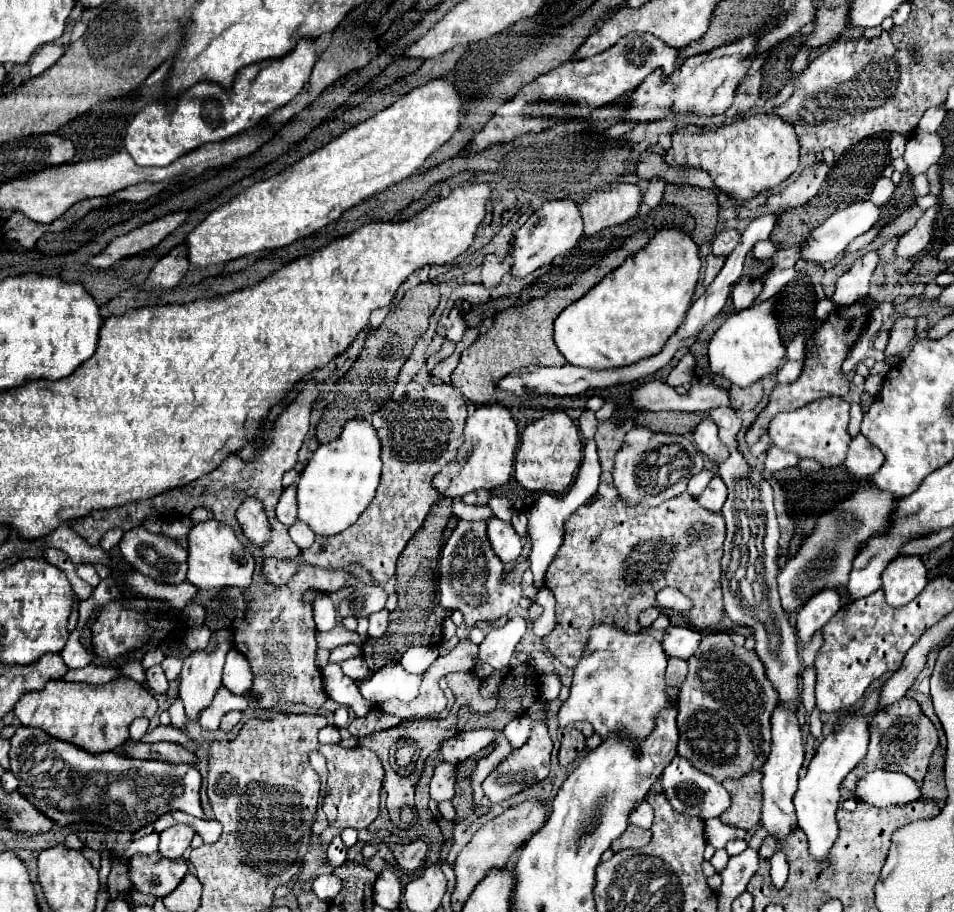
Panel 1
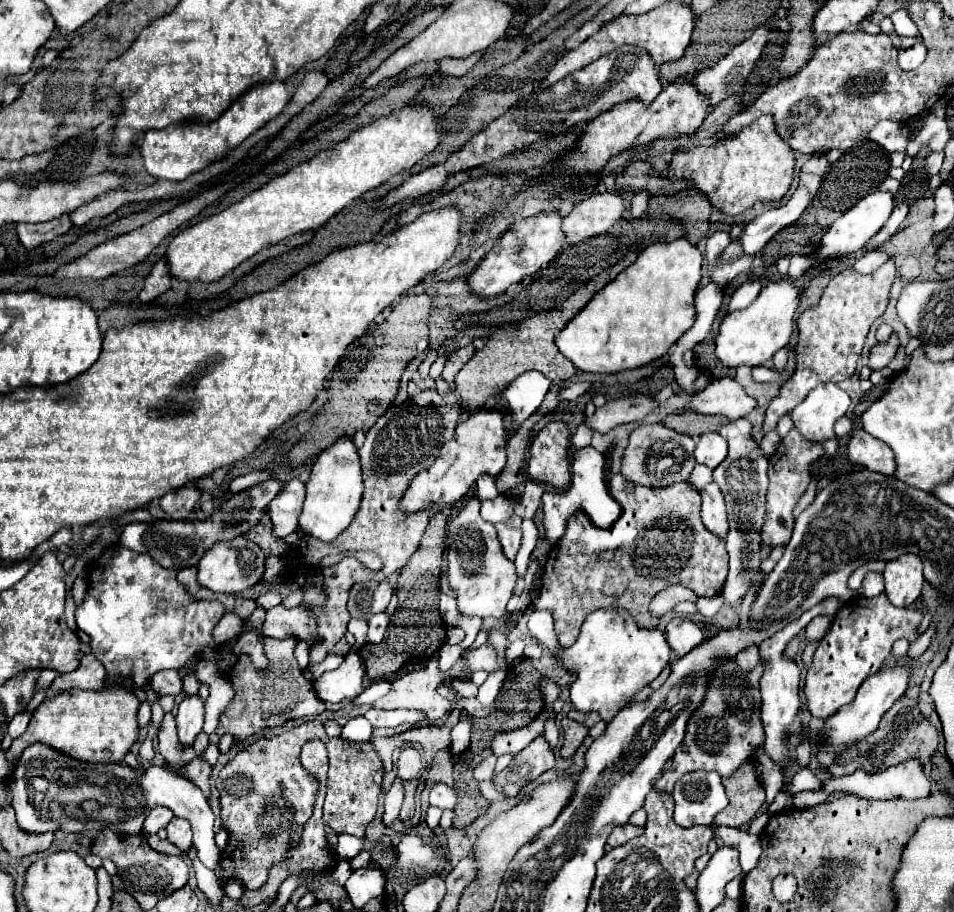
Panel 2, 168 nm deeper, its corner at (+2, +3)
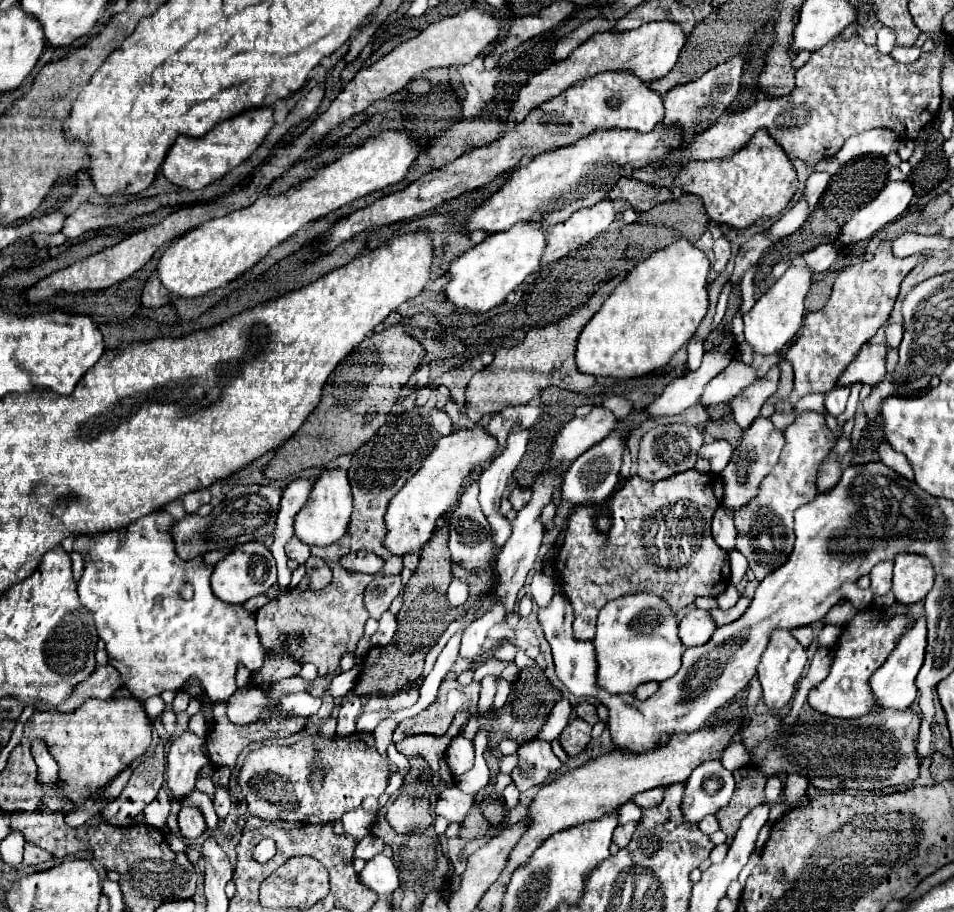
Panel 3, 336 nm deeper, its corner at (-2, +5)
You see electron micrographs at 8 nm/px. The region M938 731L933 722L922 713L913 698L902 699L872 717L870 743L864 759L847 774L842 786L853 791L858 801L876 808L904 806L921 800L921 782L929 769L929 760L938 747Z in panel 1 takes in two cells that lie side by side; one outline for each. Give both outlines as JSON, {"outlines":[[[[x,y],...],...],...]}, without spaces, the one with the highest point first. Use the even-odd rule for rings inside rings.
{"outlines":[[[[902,697],[888,707],[878,709],[872,717],[867,754],[845,776],[843,788],[854,791],[857,779],[874,770],[902,772],[921,784],[929,769],[929,760],[938,747],[938,737],[936,726],[922,713],[921,706],[913,698]]],[[[889,770],[867,772],[857,779],[853,792],[858,801],[876,808],[904,806],[923,798],[920,783]]]]}

